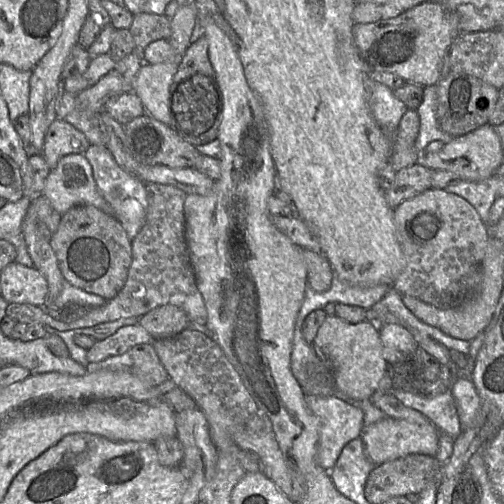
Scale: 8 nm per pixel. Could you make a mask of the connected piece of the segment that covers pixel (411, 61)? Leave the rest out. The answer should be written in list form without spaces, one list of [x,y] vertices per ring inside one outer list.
[[[427,1],[403,11],[394,18],[354,24],[352,34],[356,48],[366,63],[371,77],[376,79],[376,73],[389,72],[401,77],[405,82],[425,87],[436,85],[440,80],[444,59],[460,32],[455,15],[445,10],[439,2]]]

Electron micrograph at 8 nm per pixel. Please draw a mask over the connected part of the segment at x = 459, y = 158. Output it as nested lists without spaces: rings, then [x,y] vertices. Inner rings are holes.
[[[487,124],[464,136],[454,138],[437,152],[423,150],[417,162],[430,170],[446,170],[456,174],[460,180],[483,181],[495,175],[503,161],[503,148],[494,127]]]

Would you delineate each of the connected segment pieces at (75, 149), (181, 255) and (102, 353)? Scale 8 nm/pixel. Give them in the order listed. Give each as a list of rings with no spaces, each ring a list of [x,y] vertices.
[[[57,117],[46,132],[42,154],[52,170],[61,157],[68,154],[84,154],[90,145],[80,130]]]
[[[146,183],[148,208],[145,222],[132,240],[132,263],[119,293],[105,304],[120,318],[141,317],[150,310],[170,304],[185,311],[191,322],[207,323],[208,312],[195,279],[185,240],[184,203],[187,194],[168,184]]]
[[[139,324],[119,328],[113,335],[97,341],[87,350],[89,362],[99,362],[119,356],[133,346],[145,343],[153,344],[153,337]]]

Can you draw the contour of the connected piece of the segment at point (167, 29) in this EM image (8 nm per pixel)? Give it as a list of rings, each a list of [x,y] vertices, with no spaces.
[[[142,12],[134,15],[130,32],[135,50],[143,57],[144,49],[156,40],[171,36],[171,19],[168,16]]]

